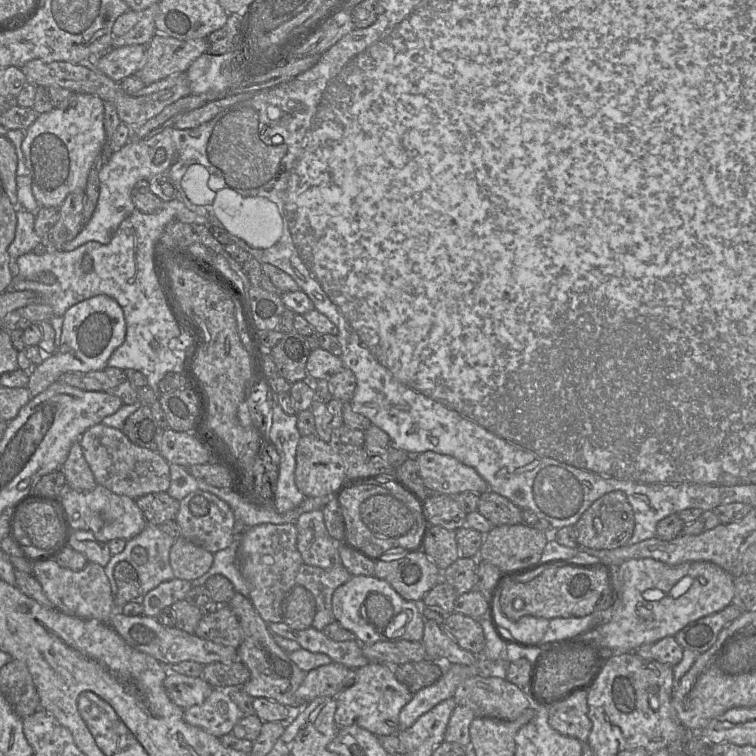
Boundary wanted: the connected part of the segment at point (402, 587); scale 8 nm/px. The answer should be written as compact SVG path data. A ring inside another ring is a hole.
M422 550L391 560L377 560L374 576L388 582L402 598L412 602L422 602L424 596L442 579L442 571Z

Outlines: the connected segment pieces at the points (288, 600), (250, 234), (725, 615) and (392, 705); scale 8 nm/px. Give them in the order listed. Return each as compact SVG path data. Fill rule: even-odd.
M295 585L282 603L282 620L295 630L312 626L316 614L316 602L312 593L300 585Z
M225 188L217 192L212 207L223 227L252 248L269 248L277 243L282 235L283 222L278 207L265 197L245 197Z
M731 603L719 612L688 624L673 637L683 649L702 654L712 647L720 631L742 613Z
M369 663L354 669L355 683L345 687L336 696L336 712L334 720L339 727L359 726L376 736L398 734L399 714L401 709L410 702L413 693L394 674L392 666Z

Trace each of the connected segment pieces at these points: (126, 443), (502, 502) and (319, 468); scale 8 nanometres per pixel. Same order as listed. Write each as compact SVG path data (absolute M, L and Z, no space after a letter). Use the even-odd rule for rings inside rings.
M100 423L87 429L79 443L97 485L134 500L169 489L169 463L158 452L133 444L121 430Z
M490 490L480 495L477 511L492 526L516 525L522 522L522 510L504 496Z
M316 434L301 436L296 450L295 484L305 497L335 495L344 483L346 462L332 443L326 443Z

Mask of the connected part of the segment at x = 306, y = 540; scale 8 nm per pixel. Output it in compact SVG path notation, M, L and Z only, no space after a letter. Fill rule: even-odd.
M322 510L302 513L296 520L297 548L304 564L324 569L342 565L339 542L331 537Z

